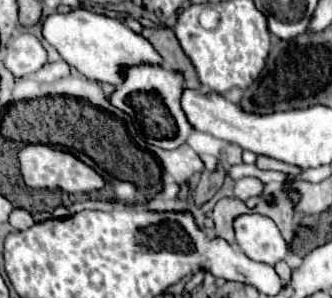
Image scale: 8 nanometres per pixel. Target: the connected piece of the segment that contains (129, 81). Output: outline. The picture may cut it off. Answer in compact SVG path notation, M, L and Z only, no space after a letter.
M160 64L128 66L128 68L122 70L122 76L124 76L122 84L114 88L116 96L126 96L128 92L136 92L136 90L144 90L144 92L154 92L154 90L156 90L156 92L164 94L164 92L172 92L172 84L178 86L178 90L180 90L180 86L184 86L184 76L182 76L182 72L172 70L172 68L166 68L166 66L160 66Z

